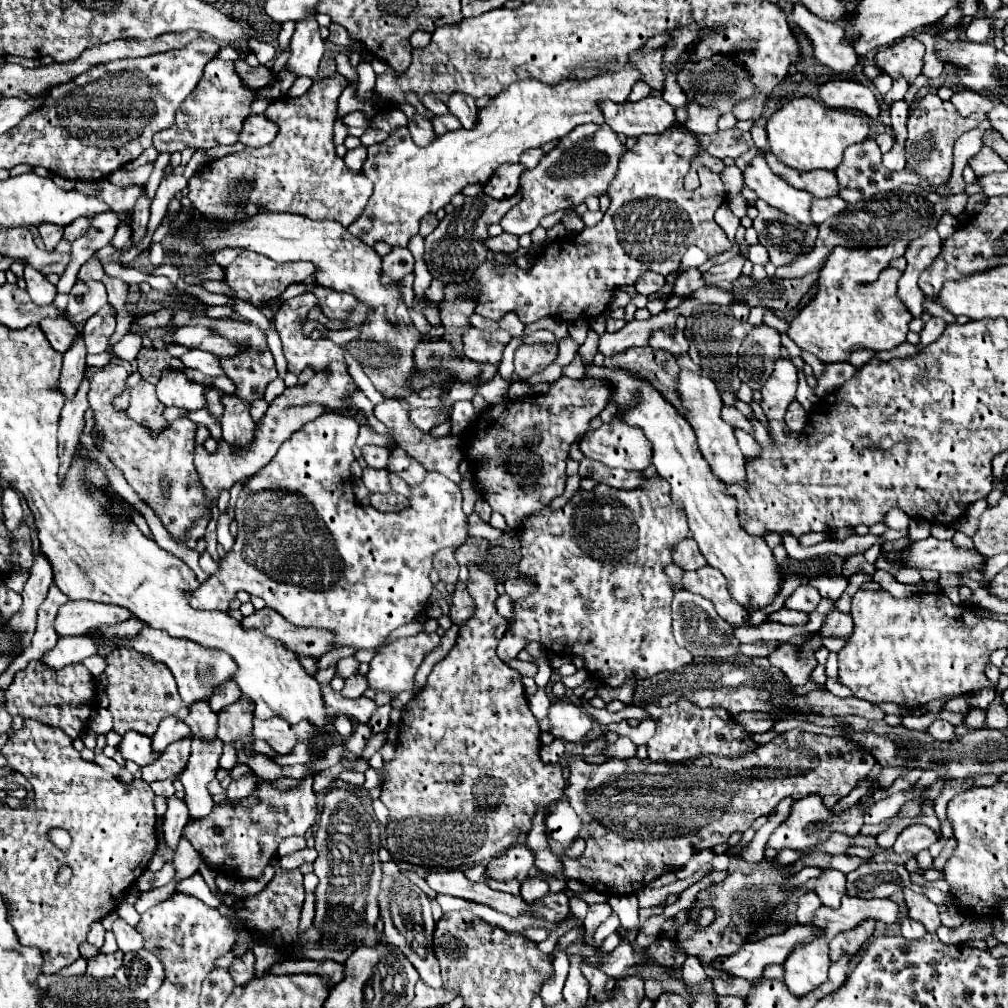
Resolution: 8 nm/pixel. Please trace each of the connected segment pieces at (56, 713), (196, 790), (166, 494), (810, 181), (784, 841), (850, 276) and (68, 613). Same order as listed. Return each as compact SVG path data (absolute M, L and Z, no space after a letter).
M30 661L26 669L22 669L22 671L18 671L14 675L12 685L6 689L6 711L12 717L20 715L22 719L36 719L36 721L40 721L44 725L58 727L70 739L78 739L80 733L82 733L82 729L84 729L84 725L90 719L94 699L96 699L96 681L94 681L94 677L82 665L68 665L68 667L56 671L56 669L46 669L46 665L42 665L40 661Z
M192 737L192 755L180 777L184 785L184 803L188 807L190 819L204 819L214 809L208 783L216 777L218 759L222 755L222 741L206 745L206 741L194 741Z
M128 361L108 363L106 367L88 367L90 391L88 401L94 411L92 437L96 447L124 473L128 485L140 495L140 501L148 505L162 521L172 541L180 543L182 535L194 527L194 523L210 513L206 505L204 487L198 481L194 467L196 425L188 419L176 419L170 427L152 433L142 425L136 425L124 409L114 407L114 397L126 389L126 379L132 369Z
M766 151L764 157L766 157L768 167L778 177L782 177L790 185L794 185L796 189L804 189L804 191L812 193L814 197L830 197L830 195L836 195L836 191L838 191L834 171L808 171L808 173L804 173L804 171L796 171L792 167L782 165L782 161L778 161L774 157L774 153Z
M808 795L800 801L794 801L790 815L770 835L768 845L776 851L790 847L808 851L810 847L824 843L832 833L832 811L822 805L818 795Z
M894 239L886 247L834 247L834 251L819 270L816 286L818 291L802 309L798 309L798 313L790 321L790 327L786 331L788 337L802 351L816 355L822 363L848 361L854 349L882 351L894 349L904 343L912 317L910 313L906 313L906 307L896 297L896 283L902 273L894 267L888 267L888 263L902 257L906 245L908 241Z
M68 601L58 609L54 629L58 637L84 635L86 629L92 629L96 625L112 625L130 617L132 615L118 605L104 605L96 601Z

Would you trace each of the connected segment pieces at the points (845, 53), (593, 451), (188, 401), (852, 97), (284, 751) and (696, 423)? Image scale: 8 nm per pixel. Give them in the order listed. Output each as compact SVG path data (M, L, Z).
M794 3L792 7L792 21L806 33L812 43L814 57L822 65L828 65L838 73L850 73L852 67L858 65L858 55L850 45L846 45L846 41L842 41L842 27L822 21L800 3Z
M618 417L586 433L578 447L584 457L608 467L644 471L650 465L650 441L646 441L640 427L630 427Z
M166 369L156 383L156 395L166 407L182 407L182 409L202 409L204 395L202 387L190 383L186 375L178 369Z
M832 79L828 83L818 85L818 97L828 107L858 109L872 119L876 119L880 115L878 101L876 101L872 89L864 83L858 83L858 81Z
M278 715L266 721L254 717L254 737L264 739L278 755L288 755L294 749L296 741L302 741L302 737L310 737L310 725L290 725Z
M682 355L678 357L678 365L680 365L680 379L678 379L678 391L682 397L684 407L688 409L688 423L694 427L694 433L698 437L698 447L704 455L704 459L708 461L712 473L724 483L724 485L740 485L748 489L748 477L746 477L746 459L738 447L738 441L734 437L734 429L722 421L720 417L720 409L722 409L722 401L720 401L720 393L714 385L712 379L702 377L700 367L688 357Z

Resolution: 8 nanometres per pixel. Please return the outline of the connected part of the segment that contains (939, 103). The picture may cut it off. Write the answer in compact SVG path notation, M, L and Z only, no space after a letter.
M926 95L922 99L916 99L912 105L912 113L908 117L908 139L906 139L906 169L920 175L924 181L928 181L932 187L946 185L952 173L954 163L954 143L956 139L978 127L986 117L972 113L968 117L962 117L950 101L942 101L938 95Z

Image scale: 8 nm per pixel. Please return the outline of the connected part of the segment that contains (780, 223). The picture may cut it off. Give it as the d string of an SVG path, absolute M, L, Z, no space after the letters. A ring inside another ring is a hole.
M756 201L758 217L754 219L754 229L758 231L758 241L770 253L770 261L778 267L792 261L800 253L808 253L818 237L816 225L802 225L794 217L766 205L766 201Z

